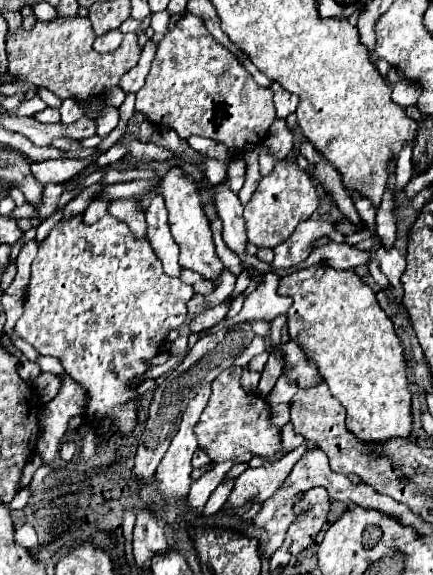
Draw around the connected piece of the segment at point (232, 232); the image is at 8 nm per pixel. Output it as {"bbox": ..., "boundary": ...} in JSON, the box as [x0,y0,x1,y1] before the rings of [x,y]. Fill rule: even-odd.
{"bbox":[214,183,246,257],"boundary":[[[220,183],[214,187],[214,199],[216,199],[216,213],[222,221],[222,237],[230,251],[234,251],[238,257],[246,255],[246,221],[242,219],[242,203],[236,193],[230,193],[226,183]]]}

